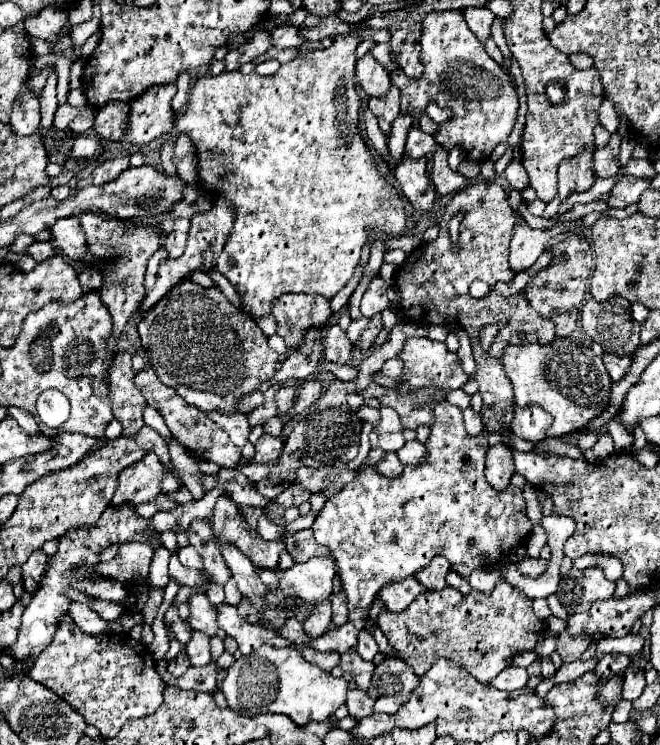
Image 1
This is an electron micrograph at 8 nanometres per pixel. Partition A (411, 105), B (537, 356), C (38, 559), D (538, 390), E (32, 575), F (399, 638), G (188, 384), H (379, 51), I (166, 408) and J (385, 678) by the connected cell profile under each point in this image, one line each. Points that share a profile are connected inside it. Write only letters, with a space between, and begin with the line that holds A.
A
B D
C E
F
G
H
I
J

